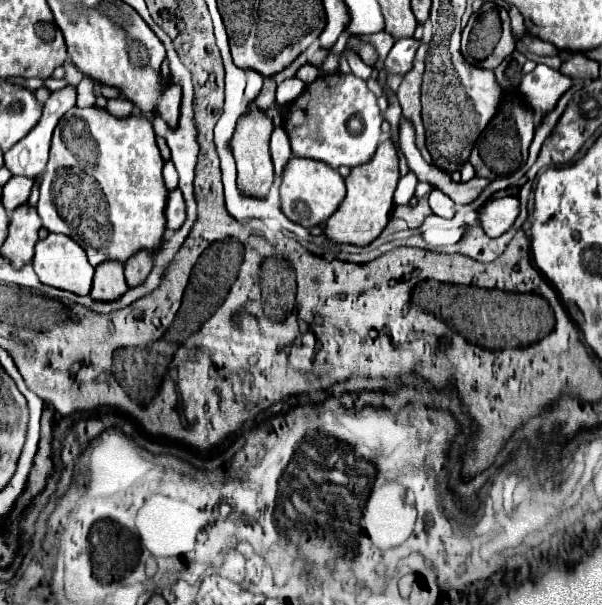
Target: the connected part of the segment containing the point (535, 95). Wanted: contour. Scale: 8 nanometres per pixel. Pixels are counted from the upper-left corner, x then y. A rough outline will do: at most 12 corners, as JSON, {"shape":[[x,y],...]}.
{"shape":[[537,64],[521,92],[541,114],[549,112],[573,80]]}

